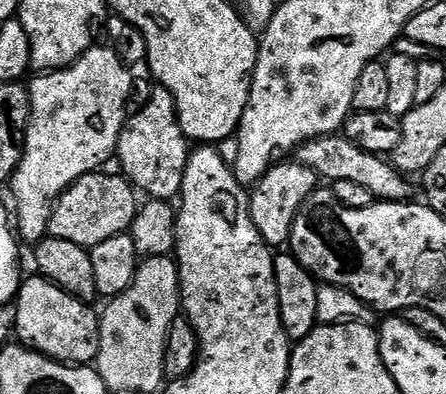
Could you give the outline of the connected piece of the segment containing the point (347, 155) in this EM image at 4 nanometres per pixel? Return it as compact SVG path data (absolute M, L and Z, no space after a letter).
M339 133L329 134L327 138L313 138L299 147L296 160L301 165L316 173L317 179L329 178L332 184L342 180L350 180L350 184L358 184L372 194L373 199L381 202L408 202L411 199L412 186L407 177L401 174L391 161L381 155L362 152L358 144L341 136Z

